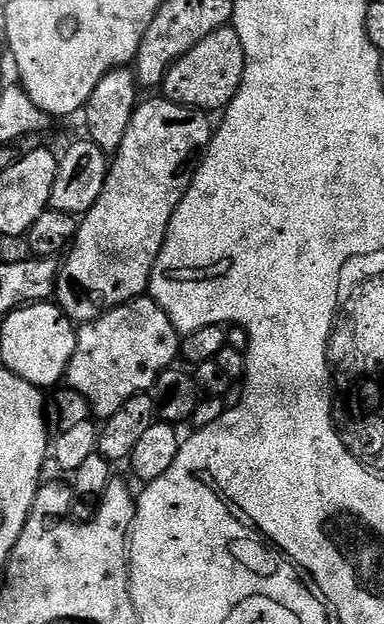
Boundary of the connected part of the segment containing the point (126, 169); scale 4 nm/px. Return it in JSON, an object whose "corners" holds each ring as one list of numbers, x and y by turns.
{"corners":[[164,98,138,103,131,126,127,126,127,134,123,134,123,146,119,146,112,157,109,173,103,182,103,194,99,194,91,210,80,217,77,234,67,248,69,257,65,264,63,260,57,273,55,303,70,320,78,325,89,324,104,312,148,293,149,279,171,218,187,194,193,180,194,165,205,155,213,137,215,124,209,120,212,119,200,108,183,106]]}

